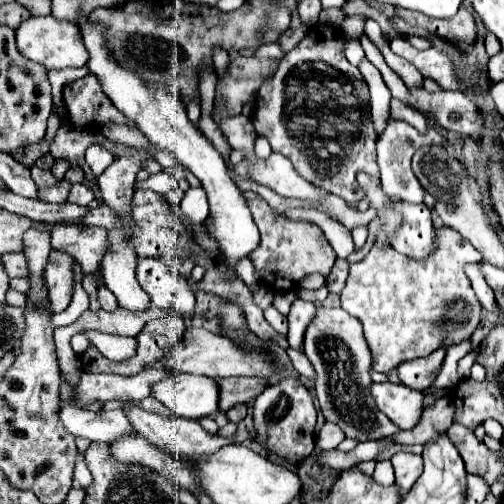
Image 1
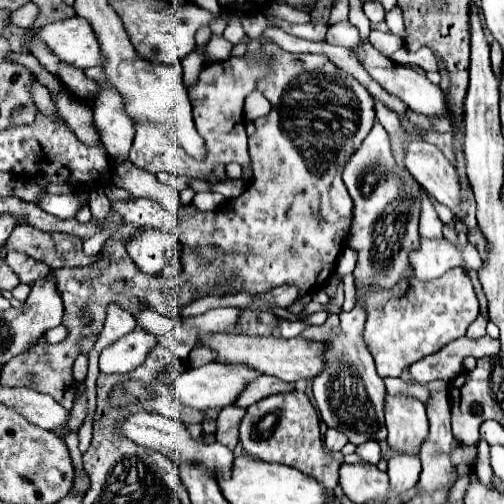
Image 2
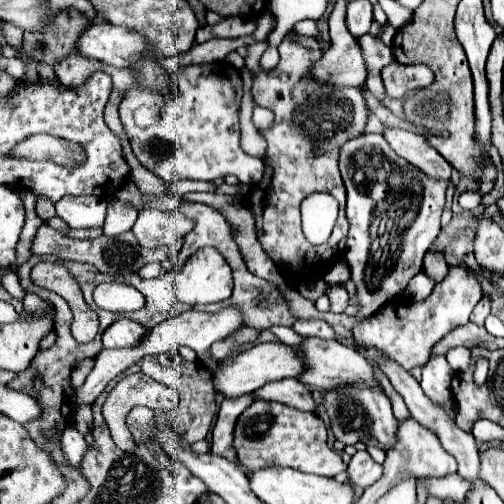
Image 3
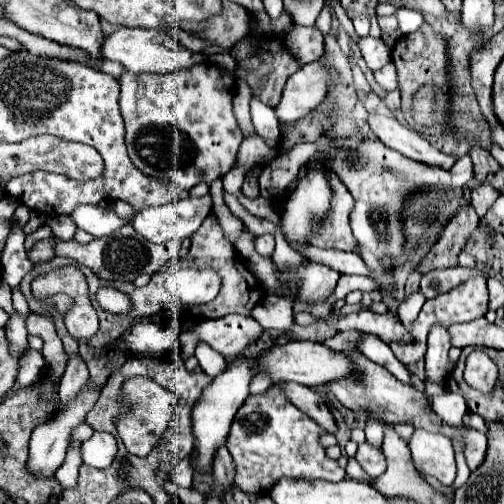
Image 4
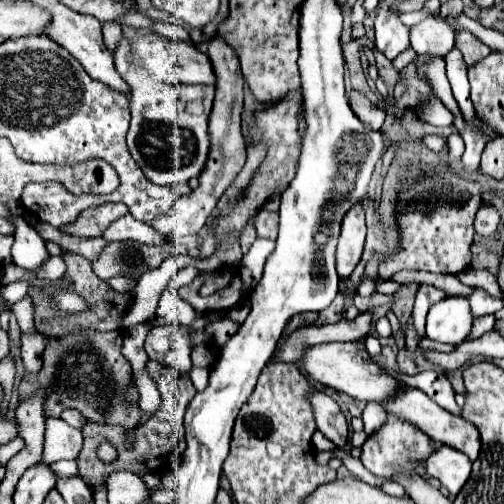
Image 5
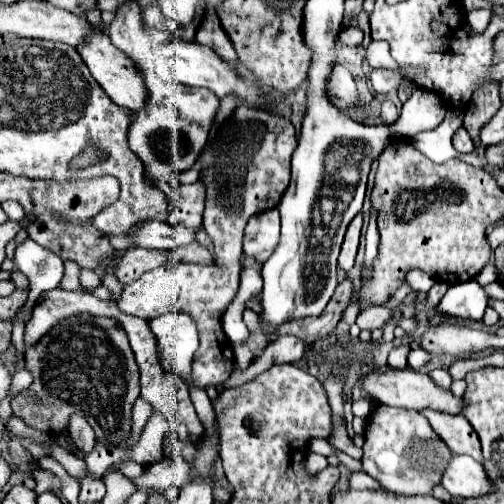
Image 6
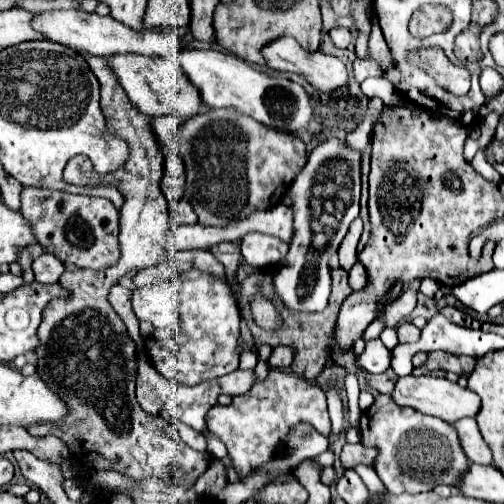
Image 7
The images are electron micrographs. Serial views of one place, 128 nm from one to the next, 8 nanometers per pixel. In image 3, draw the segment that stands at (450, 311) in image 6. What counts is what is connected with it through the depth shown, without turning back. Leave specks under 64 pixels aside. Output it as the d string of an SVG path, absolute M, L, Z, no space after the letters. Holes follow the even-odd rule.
M438 356L436 360L428 360L424 364L420 386L424 394L442 408L448 402L448 398L452 398L450 380L452 380L452 368L448 366L446 358Z

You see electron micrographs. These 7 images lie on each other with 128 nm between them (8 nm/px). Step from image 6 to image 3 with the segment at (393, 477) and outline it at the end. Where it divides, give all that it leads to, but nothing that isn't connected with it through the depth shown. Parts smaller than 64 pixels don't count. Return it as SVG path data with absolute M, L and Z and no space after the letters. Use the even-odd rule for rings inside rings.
M356 452L348 464L348 480L354 488L364 490L382 476L382 466L376 464L368 452Z

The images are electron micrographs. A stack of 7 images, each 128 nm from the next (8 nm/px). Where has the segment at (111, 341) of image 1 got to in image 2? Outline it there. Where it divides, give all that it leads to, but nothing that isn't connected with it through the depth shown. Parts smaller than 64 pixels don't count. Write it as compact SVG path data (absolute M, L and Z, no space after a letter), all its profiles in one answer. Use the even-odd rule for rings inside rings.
M136 326L126 336L118 338L114 344L100 352L100 370L102 372L130 372L132 368L144 362L144 356L156 346L156 338Z

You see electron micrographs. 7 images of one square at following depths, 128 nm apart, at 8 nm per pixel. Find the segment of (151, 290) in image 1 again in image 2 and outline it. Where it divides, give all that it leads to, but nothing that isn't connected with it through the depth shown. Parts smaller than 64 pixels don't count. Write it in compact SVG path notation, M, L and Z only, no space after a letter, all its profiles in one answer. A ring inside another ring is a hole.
M142 226L140 232L126 244L126 250L140 272L146 276L162 276L162 268L174 258L176 236Z

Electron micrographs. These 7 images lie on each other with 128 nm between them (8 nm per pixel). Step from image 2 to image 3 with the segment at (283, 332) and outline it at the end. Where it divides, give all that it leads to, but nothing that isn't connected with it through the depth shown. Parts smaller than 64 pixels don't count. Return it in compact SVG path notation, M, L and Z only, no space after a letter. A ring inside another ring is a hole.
M298 320L292 326L292 330L300 336L316 336L316 338L326 338L326 340L336 340L336 334L326 320Z

